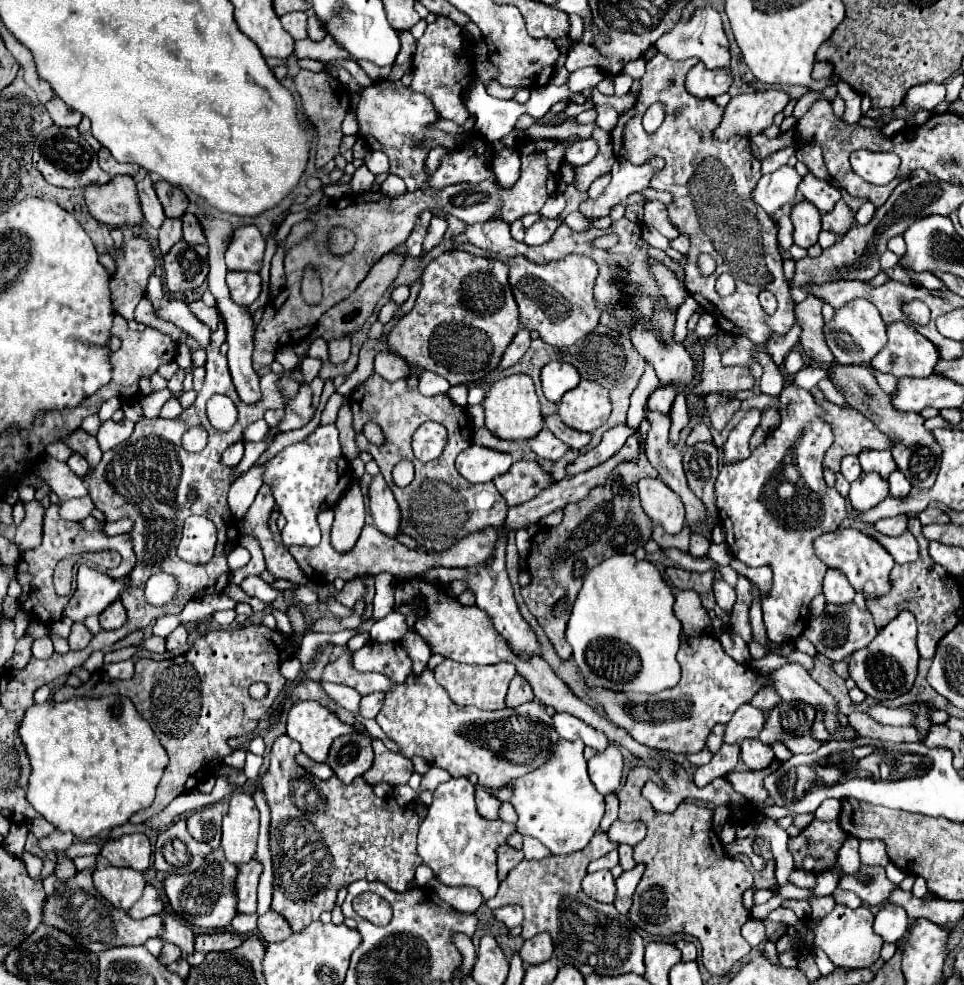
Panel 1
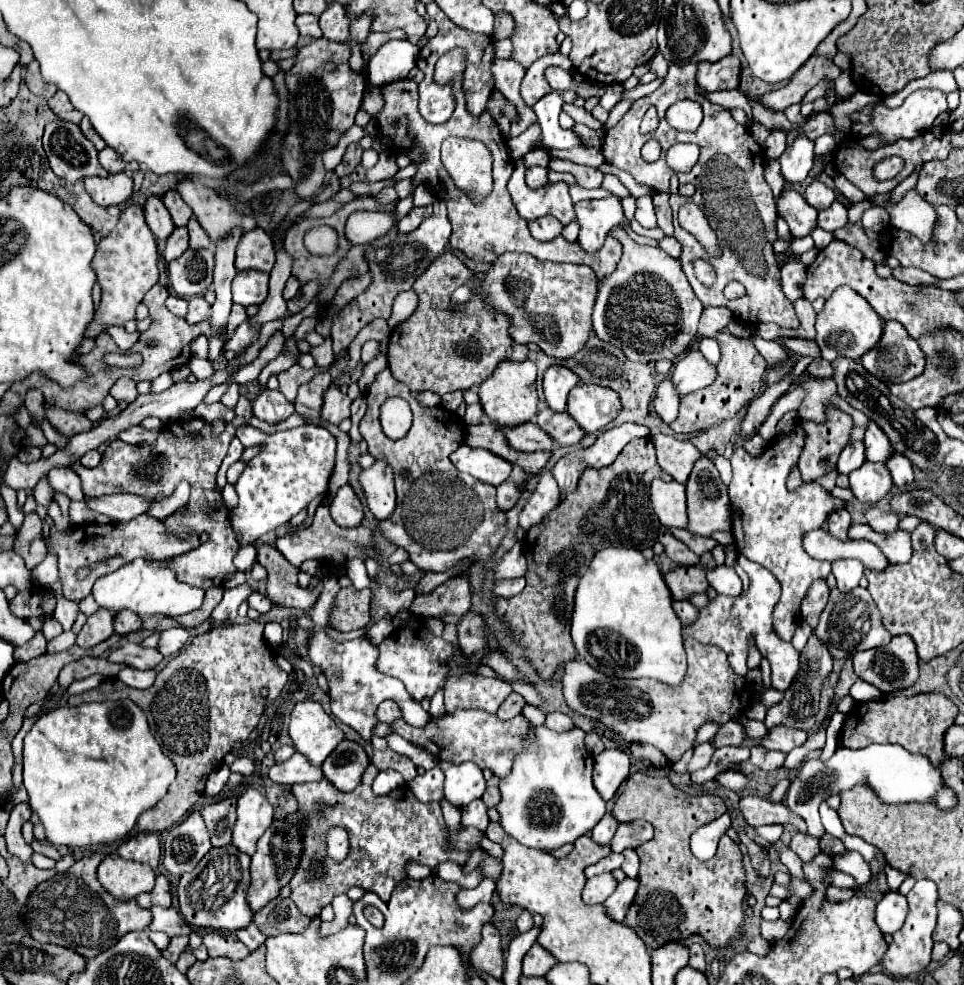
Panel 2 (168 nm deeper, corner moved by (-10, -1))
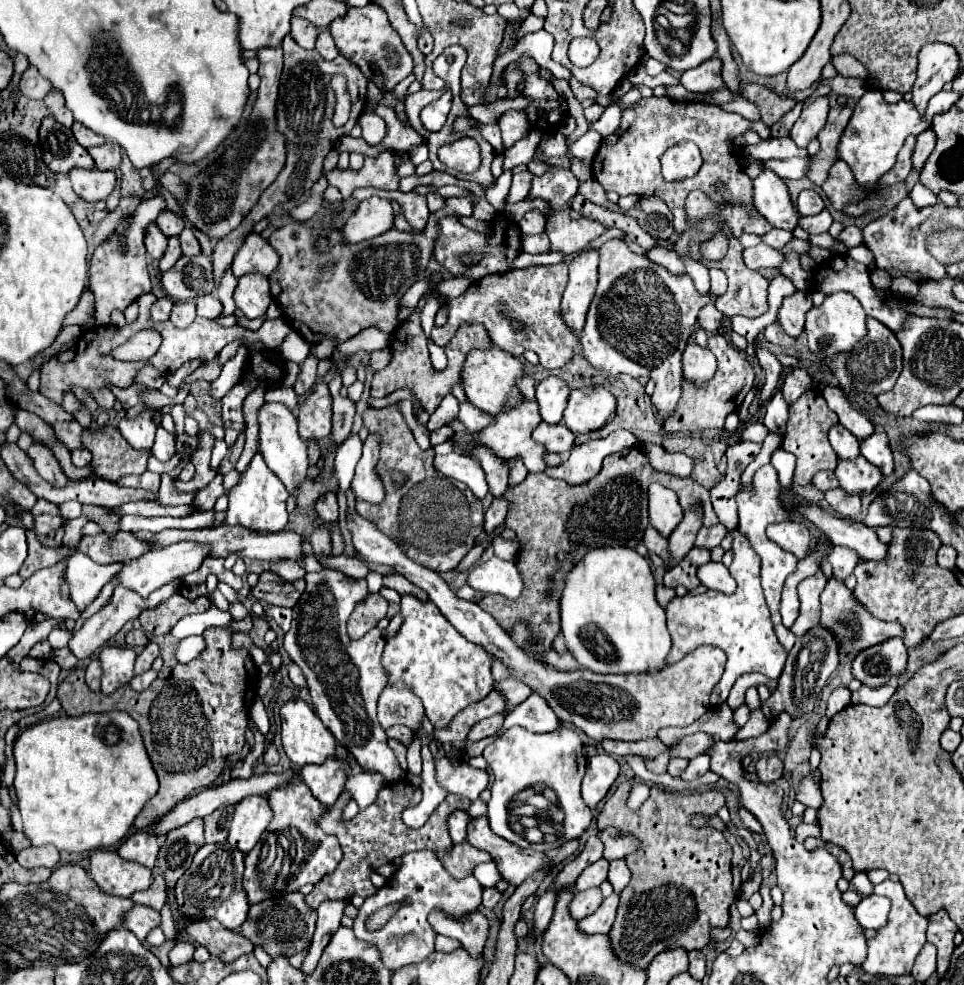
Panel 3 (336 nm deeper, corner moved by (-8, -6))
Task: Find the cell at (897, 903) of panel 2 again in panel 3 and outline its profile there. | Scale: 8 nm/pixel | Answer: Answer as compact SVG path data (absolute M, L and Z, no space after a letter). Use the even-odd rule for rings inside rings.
M865 896L857 906L855 906L855 918L863 928L873 928L879 930L883 922L887 922L887 910L891 908L891 902L883 896Z

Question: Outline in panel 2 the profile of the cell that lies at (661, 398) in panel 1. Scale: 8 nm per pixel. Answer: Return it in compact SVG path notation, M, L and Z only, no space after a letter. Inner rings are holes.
M691 349L677 365L673 371L673 385L679 395L687 395L695 389L703 389L713 383L717 371L713 365L705 361L699 349Z

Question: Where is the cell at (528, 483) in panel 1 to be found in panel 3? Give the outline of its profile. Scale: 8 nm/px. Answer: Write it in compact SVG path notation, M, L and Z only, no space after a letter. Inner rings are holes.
M497 498L497 500L493 500L491 502L491 506L489 506L489 510L485 512L485 532L487 534L491 534L493 530L497 530L503 522L505 522L505 518L507 518L507 512L509 512L509 500L505 500L505 498Z

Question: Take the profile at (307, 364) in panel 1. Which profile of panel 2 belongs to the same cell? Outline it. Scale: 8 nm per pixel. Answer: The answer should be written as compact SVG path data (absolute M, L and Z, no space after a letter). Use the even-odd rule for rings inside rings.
M327 339L321 347L313 347L313 349L311 349L311 355L315 357L315 361L317 361L319 367L329 367L329 365L333 365L335 355L333 355L333 349L331 349L331 339Z

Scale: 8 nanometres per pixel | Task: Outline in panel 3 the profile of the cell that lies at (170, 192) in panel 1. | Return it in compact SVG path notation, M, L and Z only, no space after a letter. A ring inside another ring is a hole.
M165 210L165 214L159 214L159 218L157 218L157 226L169 238L169 236L181 234L183 228L185 228L185 222L183 222L181 216L173 214L171 210Z

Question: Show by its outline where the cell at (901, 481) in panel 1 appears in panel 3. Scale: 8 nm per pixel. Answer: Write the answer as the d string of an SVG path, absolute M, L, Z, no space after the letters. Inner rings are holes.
M875 430L865 440L859 440L859 452L871 464L875 464L883 474L891 474L893 472L893 456L891 456L885 432Z

